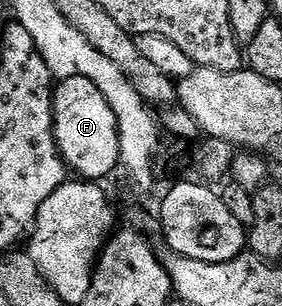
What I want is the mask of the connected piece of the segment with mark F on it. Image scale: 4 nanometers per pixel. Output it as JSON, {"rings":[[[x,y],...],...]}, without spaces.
{"rings":[[[73,76],[61,81],[53,89],[54,97],[54,141],[58,155],[71,173],[77,174],[83,181],[102,182],[120,168],[120,138],[115,115],[108,106],[108,98],[96,90],[88,78]]]}

